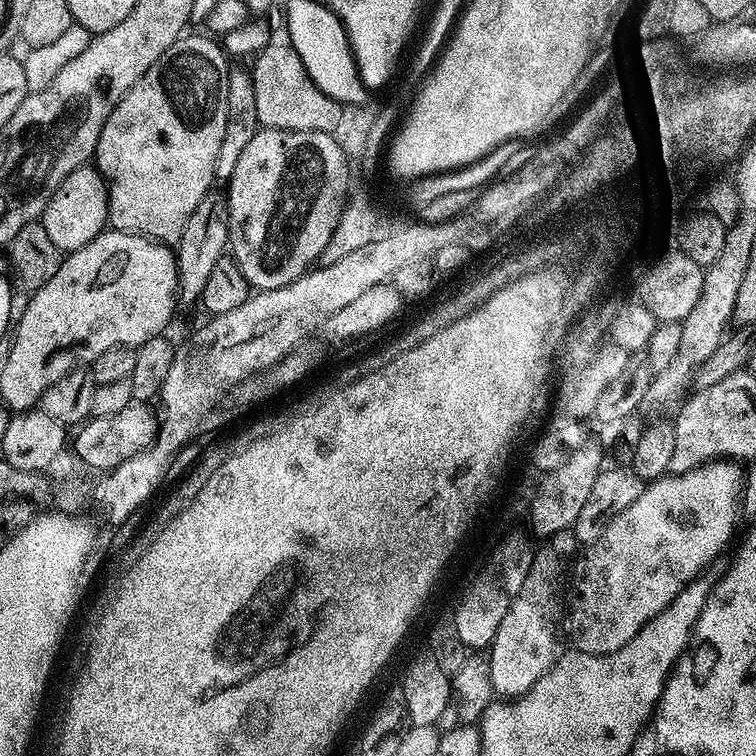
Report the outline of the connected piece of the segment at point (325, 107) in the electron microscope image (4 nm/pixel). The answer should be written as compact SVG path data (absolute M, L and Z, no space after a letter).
M287 35L269 39L267 46L255 53L256 60L250 65L252 81L254 82L254 106L256 107L256 123L266 128L278 130L294 130L295 132L332 132L341 121L344 108L336 100L322 94L310 77L301 59L288 42Z

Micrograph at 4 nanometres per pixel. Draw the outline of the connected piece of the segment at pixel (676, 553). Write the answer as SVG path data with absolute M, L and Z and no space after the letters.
M725 459L715 460L710 464L704 464L701 468L695 468L690 472L681 474L665 474L658 480L645 483L638 498L634 498L634 502L626 510L622 510L613 518L604 528L604 533L596 539L595 544L589 544L583 549L582 555L575 561L576 569L572 572L572 601L568 604L568 621L563 621L562 628L568 631L568 640L573 649L586 654L610 654L614 650L618 650L622 646L626 646L626 642L630 642L630 638L634 638L634 634L638 634L638 630L642 630L642 626L646 626L646 622L650 622L657 616L660 611L669 604L672 599L680 593L681 590L691 581L695 579L701 572L700 568L710 563L716 554L727 544L728 539L732 536L732 522L736 518L736 508L738 510L738 497L742 492L742 472L740 472L735 463Z

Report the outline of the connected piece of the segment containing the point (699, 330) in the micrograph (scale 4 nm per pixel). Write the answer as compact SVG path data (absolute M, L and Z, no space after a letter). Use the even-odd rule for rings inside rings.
M739 226L728 228L728 241L722 258L704 273L702 298L698 306L682 321L682 339L674 358L666 366L666 370L655 373L650 382L650 390L646 390L644 404L660 412L663 408L679 405L689 391L688 383L696 379L696 373L704 362L716 350L720 343L729 335L735 314L735 303L738 302L738 292L742 287L742 277L746 275L746 262L750 262L750 246L754 242L751 231ZM685 391L685 392L684 392Z

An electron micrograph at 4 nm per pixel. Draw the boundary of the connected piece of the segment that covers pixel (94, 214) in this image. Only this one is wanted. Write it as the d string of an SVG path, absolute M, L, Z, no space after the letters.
M95 167L74 170L63 180L44 208L42 223L46 234L50 234L50 242L54 242L54 246L64 254L77 252L99 232L105 231L108 224L108 191Z

